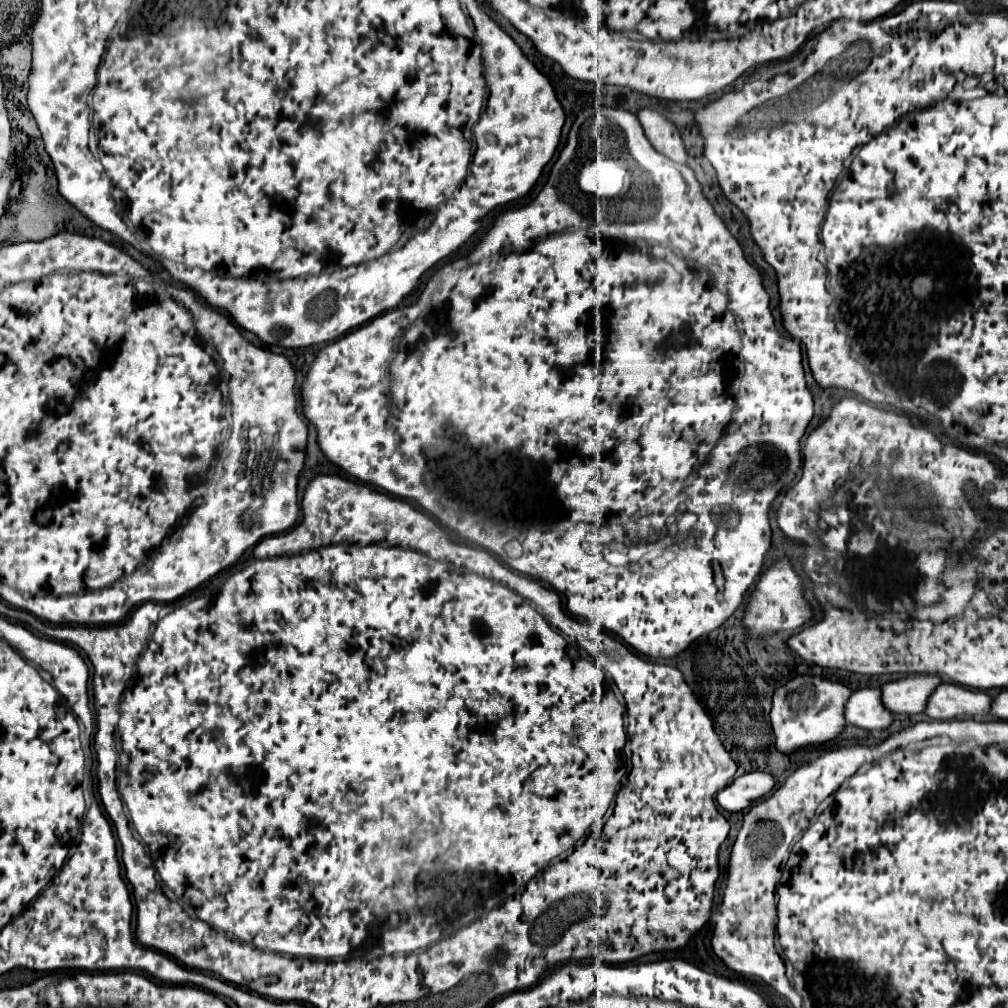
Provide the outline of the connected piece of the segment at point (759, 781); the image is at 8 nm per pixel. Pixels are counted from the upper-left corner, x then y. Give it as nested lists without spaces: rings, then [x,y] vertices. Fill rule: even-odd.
[[[750,772],[738,776],[724,790],[718,792],[718,804],[728,812],[740,812],[762,796],[766,796],[774,786],[774,778],[764,772]]]

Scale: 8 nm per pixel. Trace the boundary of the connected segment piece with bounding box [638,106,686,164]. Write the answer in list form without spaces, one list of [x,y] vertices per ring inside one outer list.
[[[644,106],[638,110],[638,120],[646,132],[646,138],[658,152],[672,158],[674,162],[686,164],[686,150],[680,132],[660,110]]]

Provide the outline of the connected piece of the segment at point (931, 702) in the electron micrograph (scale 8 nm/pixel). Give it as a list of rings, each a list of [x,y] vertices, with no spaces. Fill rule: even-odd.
[[[942,682],[934,688],[926,702],[926,716],[932,720],[954,720],[962,716],[988,714],[988,702],[992,698],[984,692],[970,692],[958,684]]]

